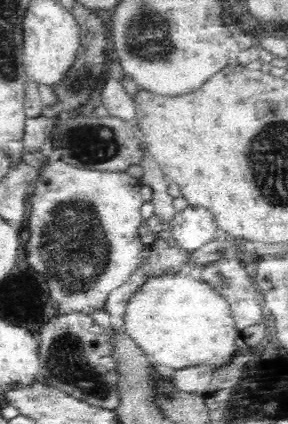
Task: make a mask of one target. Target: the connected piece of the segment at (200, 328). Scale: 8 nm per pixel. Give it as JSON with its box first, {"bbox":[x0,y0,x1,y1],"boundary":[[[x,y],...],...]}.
{"bbox":[122,271,239,372],"boundary":[[[179,271],[163,277],[152,277],[130,299],[122,319],[128,336],[138,343],[155,365],[164,365],[175,371],[207,367],[213,372],[220,367],[232,365],[236,357],[236,337],[239,330],[235,327],[228,302],[203,280],[198,279],[197,275]]]}

